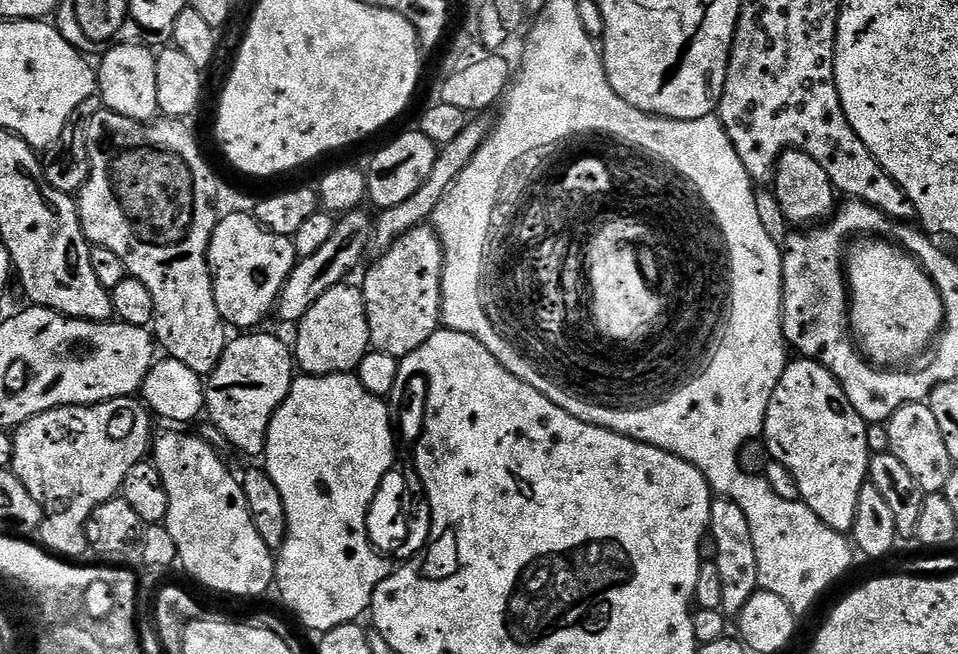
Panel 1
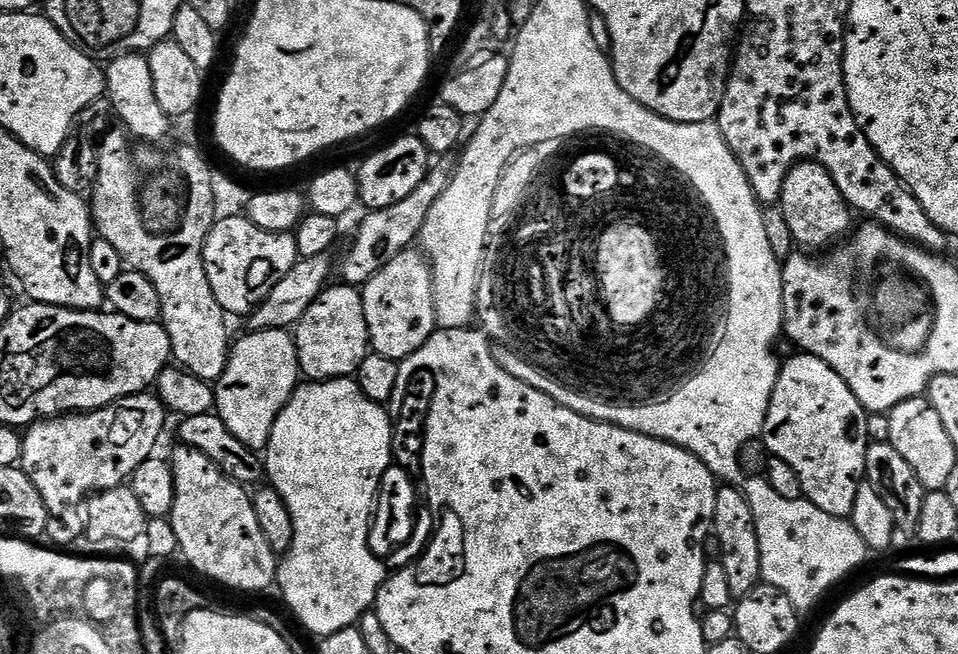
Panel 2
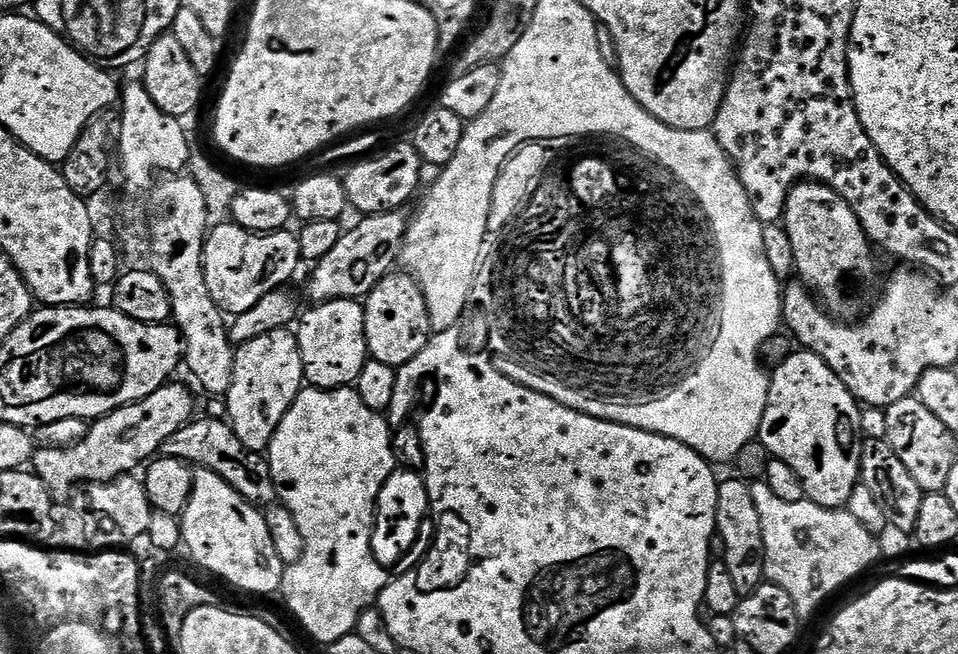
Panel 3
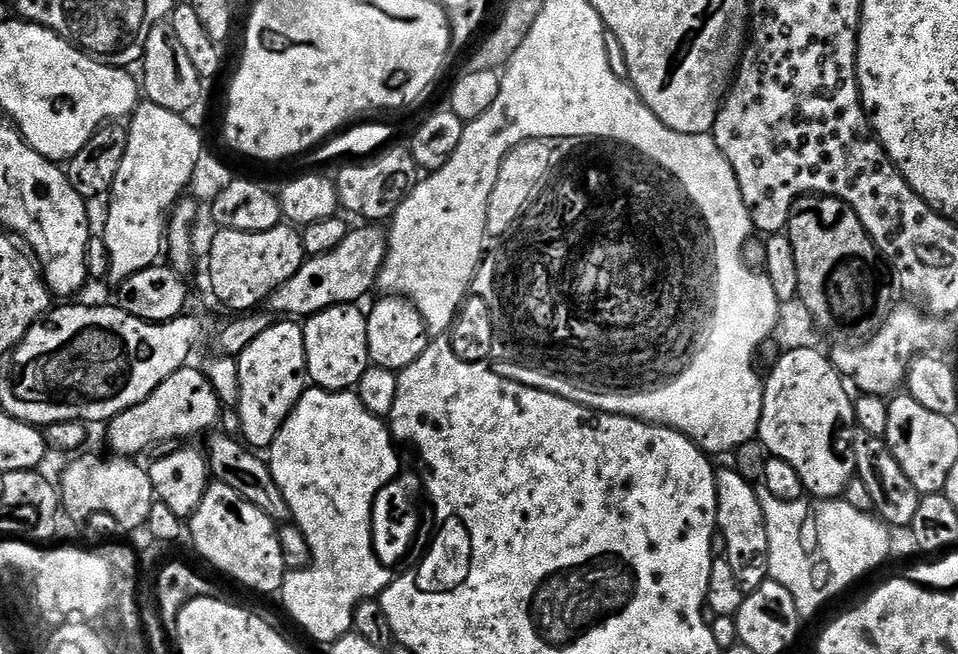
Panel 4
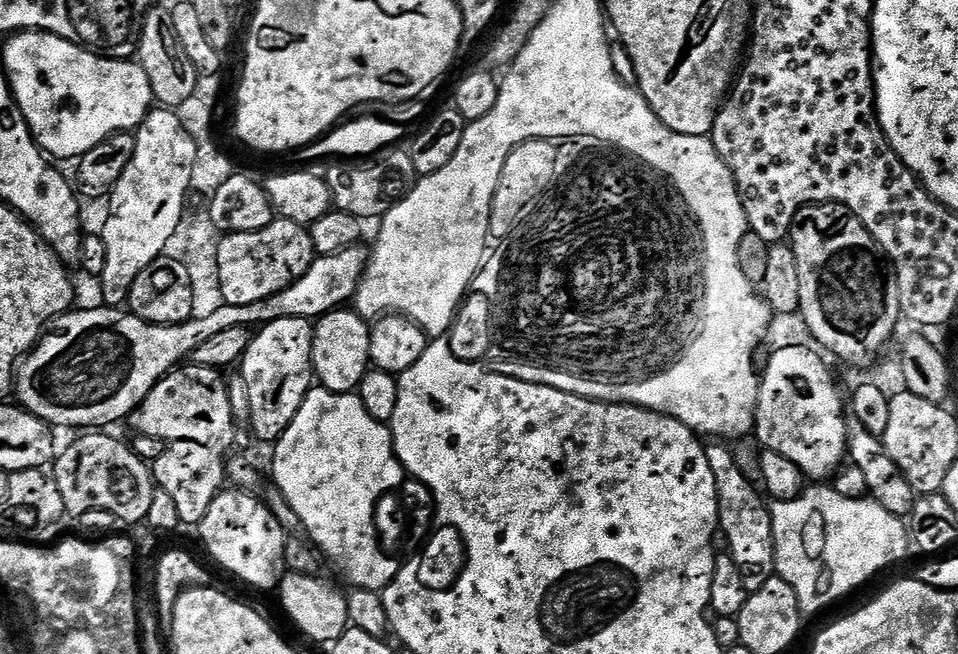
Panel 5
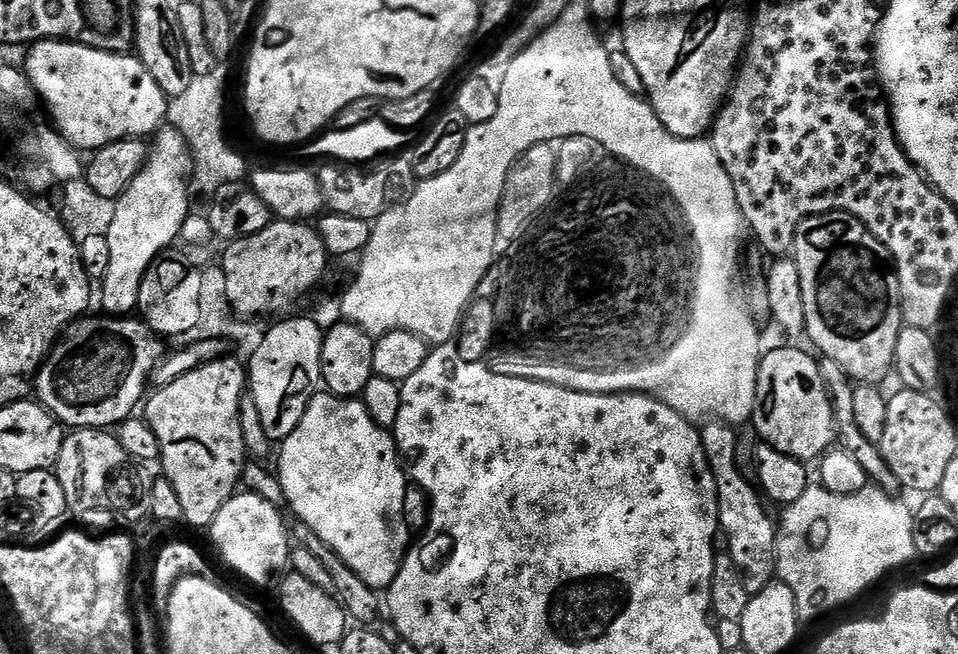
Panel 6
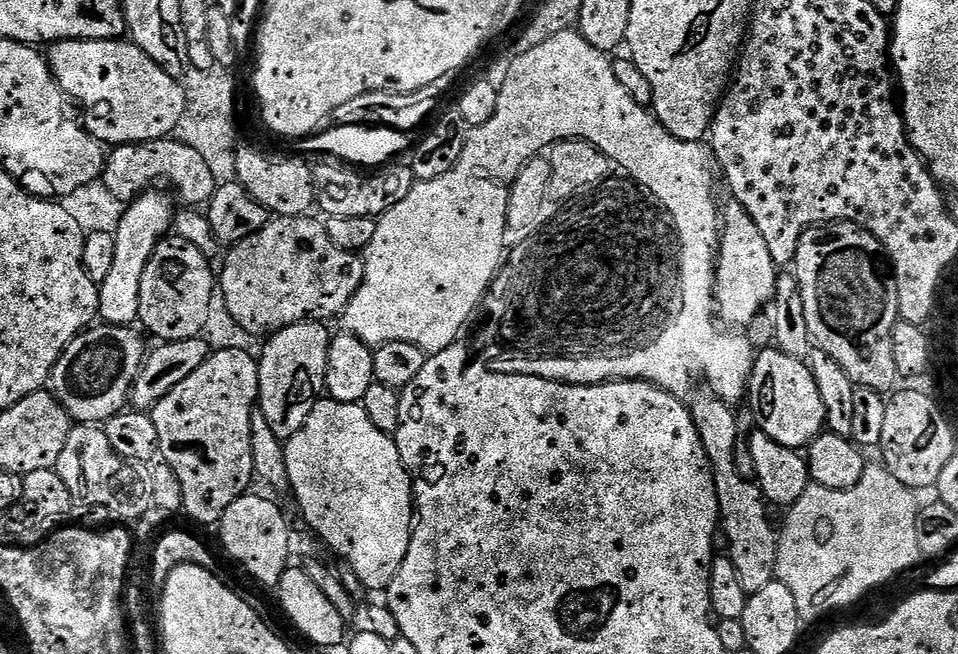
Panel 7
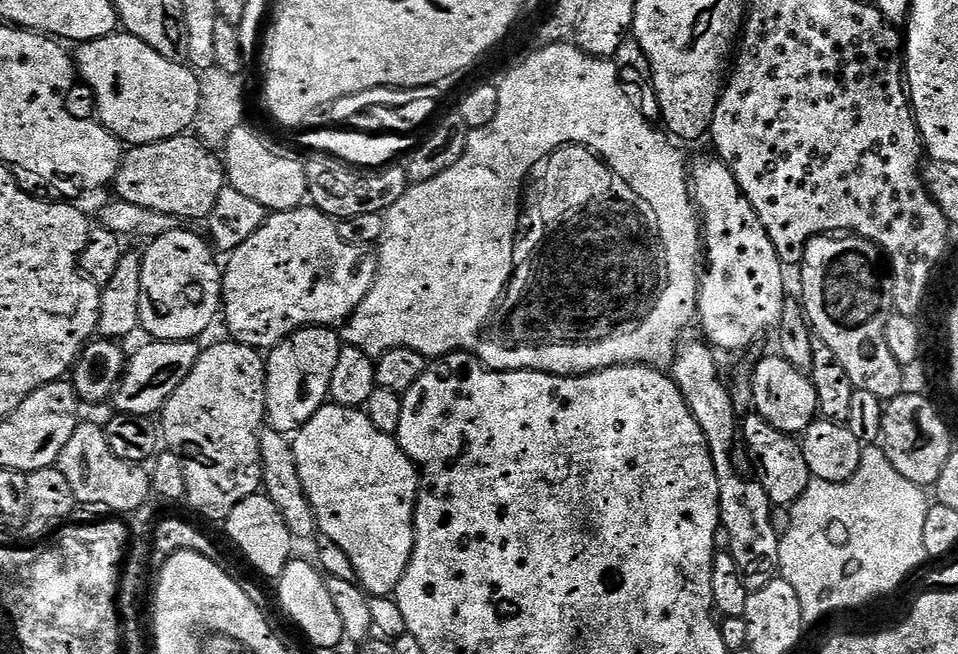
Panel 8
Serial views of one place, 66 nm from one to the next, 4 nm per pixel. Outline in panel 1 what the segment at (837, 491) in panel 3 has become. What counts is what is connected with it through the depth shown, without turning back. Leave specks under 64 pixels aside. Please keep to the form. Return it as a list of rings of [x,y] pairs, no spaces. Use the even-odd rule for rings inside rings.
[[[796,358],[785,367],[778,386],[774,386],[774,394],[770,398],[770,406],[766,406],[766,422],[762,439],[768,448],[771,459],[776,460],[790,474],[794,474],[794,482],[798,482],[800,500],[826,526],[830,526],[836,532],[851,533],[854,526],[854,518],[858,514],[858,494],[862,494],[862,486],[869,483],[868,461],[868,425],[850,406],[842,386],[818,362]]]

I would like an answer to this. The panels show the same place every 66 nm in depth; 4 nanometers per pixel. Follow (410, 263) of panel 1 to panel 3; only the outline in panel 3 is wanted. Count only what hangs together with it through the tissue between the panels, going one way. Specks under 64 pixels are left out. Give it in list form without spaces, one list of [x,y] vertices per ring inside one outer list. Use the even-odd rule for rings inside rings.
[[[396,270],[383,276],[372,293],[363,301],[368,355],[386,366],[399,370],[428,345],[433,335],[426,298],[413,276]]]

